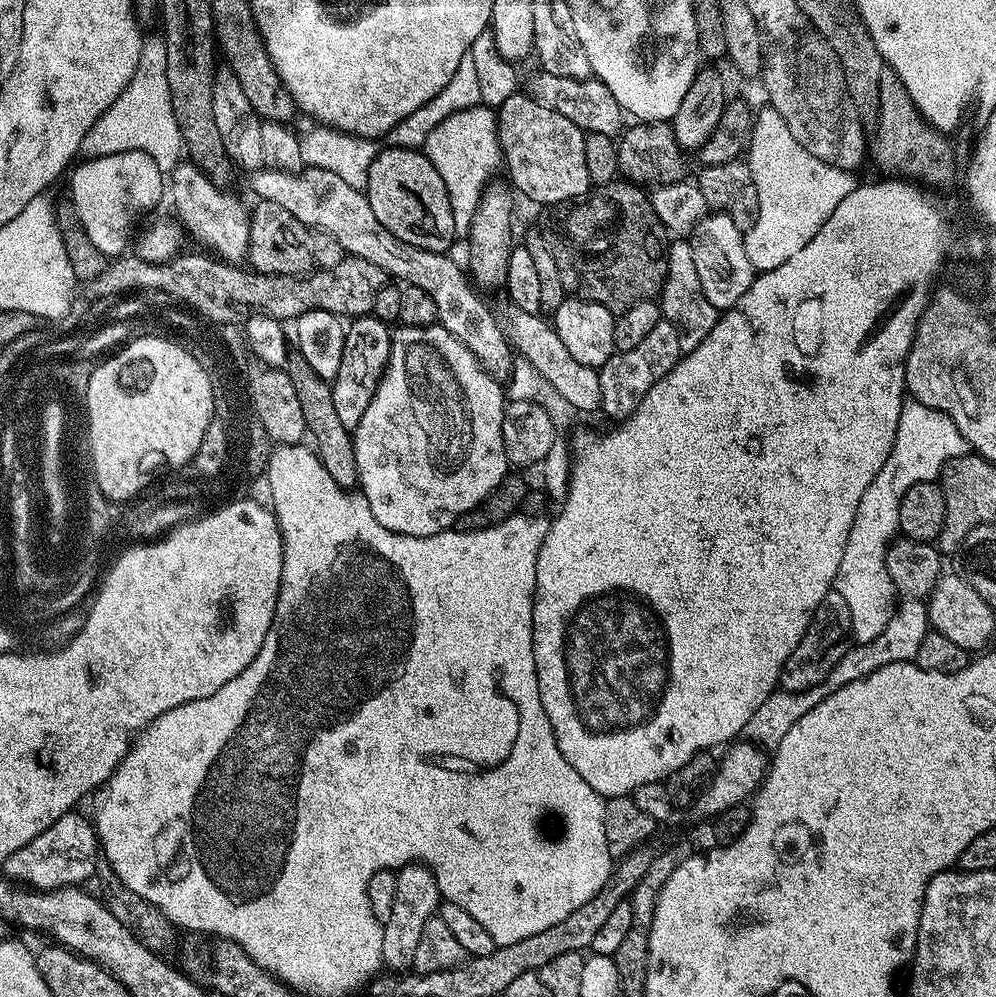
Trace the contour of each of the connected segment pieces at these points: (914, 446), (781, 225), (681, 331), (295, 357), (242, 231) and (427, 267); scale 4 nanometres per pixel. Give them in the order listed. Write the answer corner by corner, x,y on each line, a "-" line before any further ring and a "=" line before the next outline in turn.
914,399
905,403
898,418
898,434
894,434
890,458
886,458
886,466
878,470
874,482
866,486
862,502
858,502
850,538
846,538
846,551
842,553
842,566
838,566
836,575
834,591
842,594
846,606
850,606
850,626
855,643
865,644
878,638
896,612
898,593
894,582
890,582
886,558
889,545
900,532
898,512
904,495
918,482
935,481
950,458
965,455
969,448
966,438
946,413
922,406
922,402
=
770,106
757,111
752,126
752,143
746,149
746,163
752,172
754,186
758,186
758,222
744,233
746,258
750,258
757,273
769,272
786,258
798,254
818,230
822,222
834,214
838,202
846,198
854,187
852,172
831,168
822,158
814,158
793,136
789,136
786,122
=
676,238
668,245
666,278
658,297
658,303
663,319
668,320
670,326
674,326
674,330
678,330
678,346
681,353
694,350
704,341
706,334
714,330
718,310
702,291
702,282
698,279
698,269
694,263
694,250
687,239
=
299,350
289,351
286,371
290,382
294,382
298,403
302,406
302,418
306,418
307,435
316,439
314,451
320,457
322,466
326,466
326,470
330,470
330,476
344,487
355,485
357,483
356,459
352,445
352,432
346,426
342,426
342,418
338,418
331,383
323,380
318,374
314,374
310,362
302,358
=
181,162
170,172
170,200
176,207
174,213
181,229
188,232
207,250
220,260
240,266
248,260
248,235
252,232
250,212
234,197
224,192
219,185
191,162
=
305,167
302,172
280,172
276,168
268,168
255,173
254,180
260,200
275,202
290,210
290,214
294,214
294,218
298,218
305,229
334,234
334,238
342,242
347,255
366,258
366,262
374,262
374,266
383,269
389,277
426,290
426,294
434,298
434,306
438,306
440,327
450,330
450,334
454,334
462,346
472,351
480,365
495,380
504,382
511,377
513,345
505,329
504,332
500,329
495,314
484,305
483,298
479,296
481,293
470,283
465,269
460,269
451,260
451,255
422,250
402,242
402,238
394,238
394,234
390,234
390,230
386,230
386,226
374,218
367,195
351,187
338,175
330,174
329,170

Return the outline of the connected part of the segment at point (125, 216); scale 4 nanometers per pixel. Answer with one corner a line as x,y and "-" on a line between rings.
119,152
109,156
94,156
80,163
70,172
71,211
80,219
80,225
86,230
90,242
98,246
100,253
115,258
127,249
124,248
127,244
129,247
136,219
143,212
150,211
163,196
165,199
165,173
151,152

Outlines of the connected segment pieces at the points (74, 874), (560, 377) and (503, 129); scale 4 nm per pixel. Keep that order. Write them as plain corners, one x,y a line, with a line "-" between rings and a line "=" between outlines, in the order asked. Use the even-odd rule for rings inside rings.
79,811
67,812
54,826
42,830
38,838
26,842
22,850
14,850
2,865
2,872
9,881
19,882
32,890
52,892
56,888
83,885
83,880
96,876
98,841
93,821
79,816
-
5,872
5,873
4,873
-
21,880
21,881
20,881
=
516,312
513,315
512,332
510,328
510,340
514,345
515,351
523,359
531,362
544,381
546,381
554,390
558,390
566,401
574,407
577,413
601,411
602,386
600,385
600,373
590,366
582,366
582,362
577,362
570,350
566,350
562,338
558,338
555,327
548,324
543,315
526,314
525,312
=
517,90
506,102
502,102
496,112
496,133
500,139
503,167
508,167
508,176
512,179
511,187
521,192
528,200
536,204
551,206
565,204
567,200
578,200
588,195
593,187
590,174
586,170
586,133
570,118
550,110
550,106
539,104
531,96

